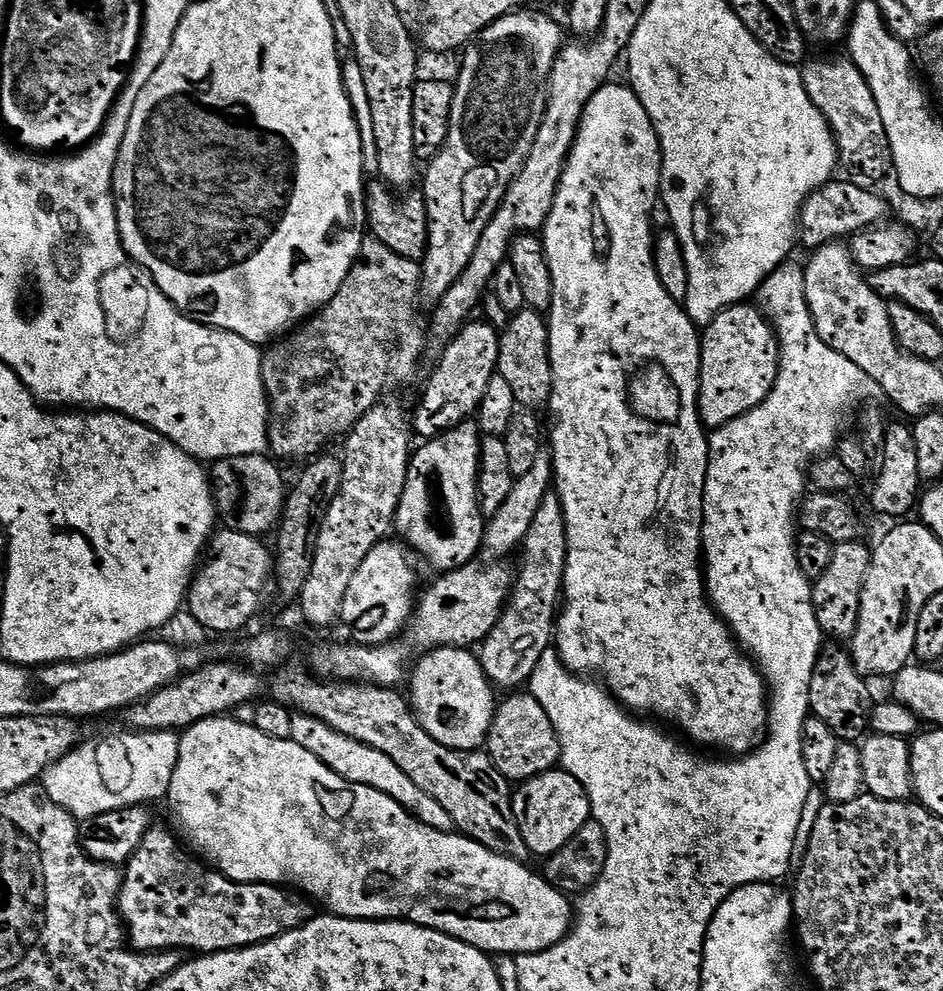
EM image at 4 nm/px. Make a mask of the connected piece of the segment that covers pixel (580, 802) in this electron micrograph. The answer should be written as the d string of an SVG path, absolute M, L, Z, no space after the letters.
M563 770L544 772L541 776L523 781L513 791L512 809L514 810L514 818L518 822L518 830L526 842L529 853L533 857L540 856L539 858L553 856L558 849L566 846L566 842L570 842L570 838L574 838L574 834L578 834L578 830L582 830L582 826L589 823L592 814L592 807L582 782L578 782L578 778L574 778L569 772Z

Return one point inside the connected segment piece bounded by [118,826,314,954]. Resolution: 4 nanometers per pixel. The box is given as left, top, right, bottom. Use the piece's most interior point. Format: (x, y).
(169, 901)

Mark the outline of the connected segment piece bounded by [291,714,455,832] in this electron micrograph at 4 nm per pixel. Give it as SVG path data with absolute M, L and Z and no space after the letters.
M303 714L293 715L291 739L298 743L298 746L302 746L304 750L309 750L343 780L350 781L351 784L370 786L371 789L386 794L415 816L417 820L422 821L424 825L428 825L439 832L451 832L455 829L450 814L447 814L446 810L430 794L426 794L424 790L414 785L414 782L411 782L410 778L403 774L389 755L382 754L381 751L374 750L373 747L366 746L365 743L358 742L356 739L326 726L318 718Z

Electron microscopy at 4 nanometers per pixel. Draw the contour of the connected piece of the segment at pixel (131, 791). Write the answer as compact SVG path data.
M123 731L108 732L93 740L85 739L76 745L74 751L51 764L44 772L42 783L46 794L50 794L52 801L66 809L77 821L83 822L98 814L132 808L135 804L148 806L151 800L163 801L167 797L170 782L174 778L174 766L178 762L180 736L176 732Z

